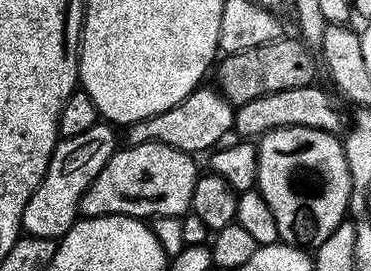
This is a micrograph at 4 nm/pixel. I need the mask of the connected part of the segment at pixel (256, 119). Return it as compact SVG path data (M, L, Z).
M312 83L305 87L293 87L293 91L277 91L269 95L261 95L261 99L249 99L249 103L235 109L234 132L243 139L256 139L264 133L270 135L276 129L285 127L309 127L324 129L326 133L342 134L343 113L335 106L336 98L329 97L325 90L318 89L318 84Z

